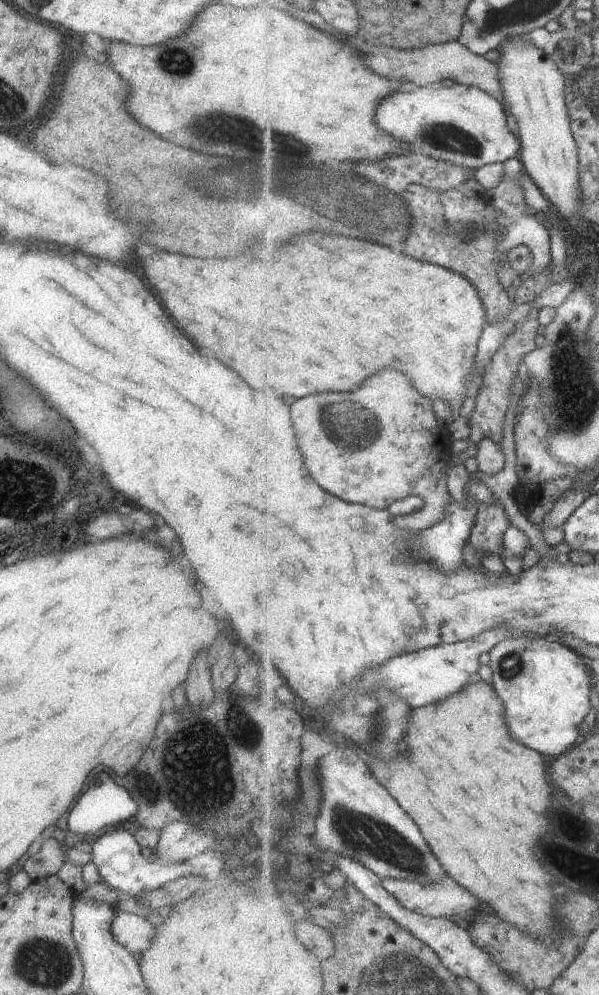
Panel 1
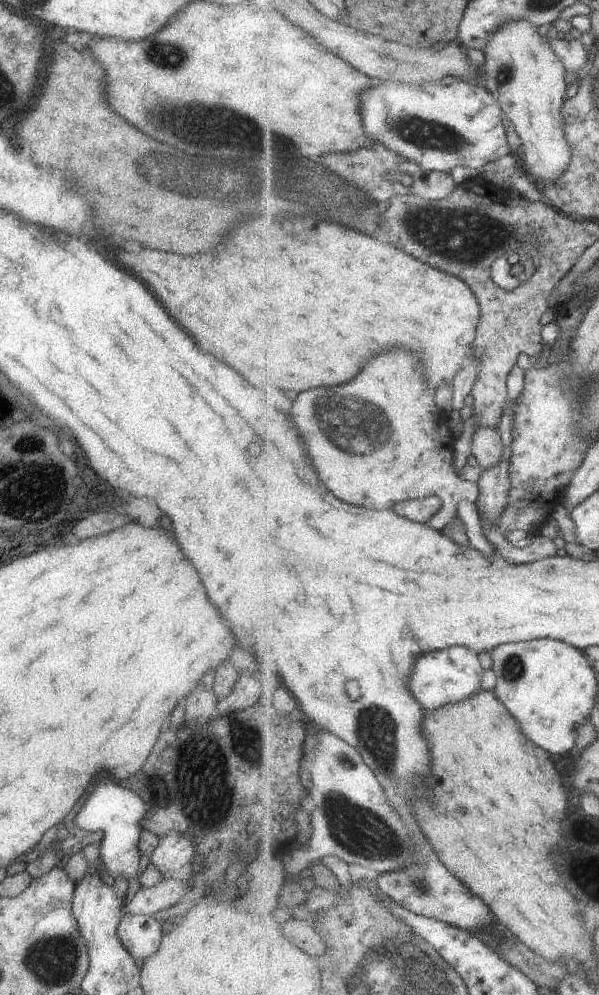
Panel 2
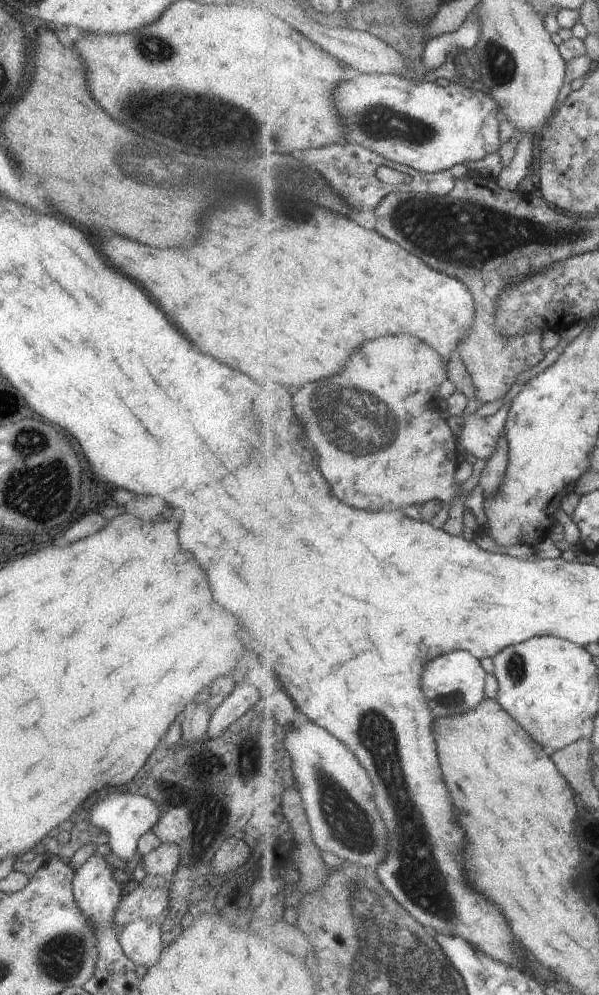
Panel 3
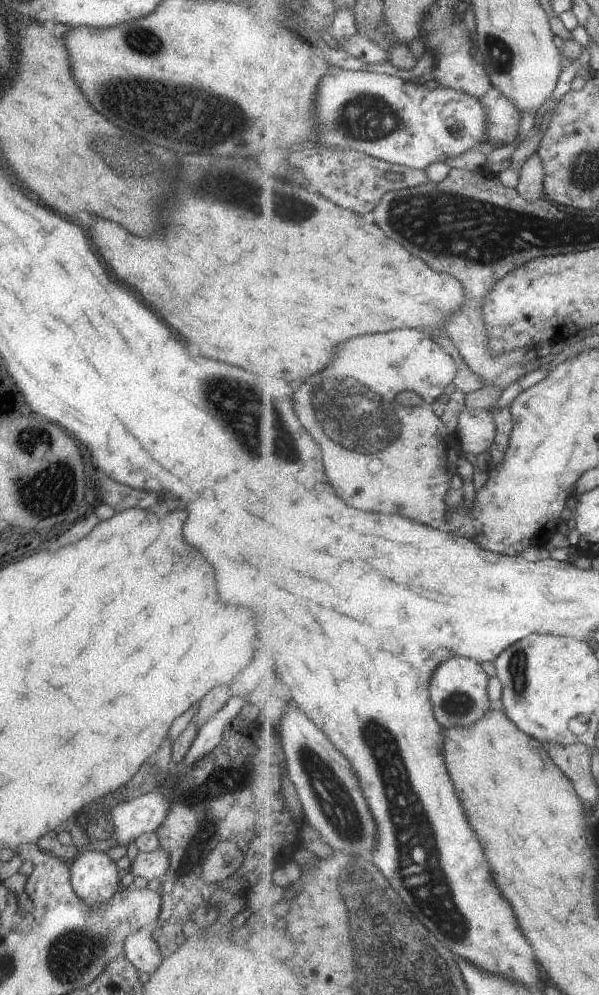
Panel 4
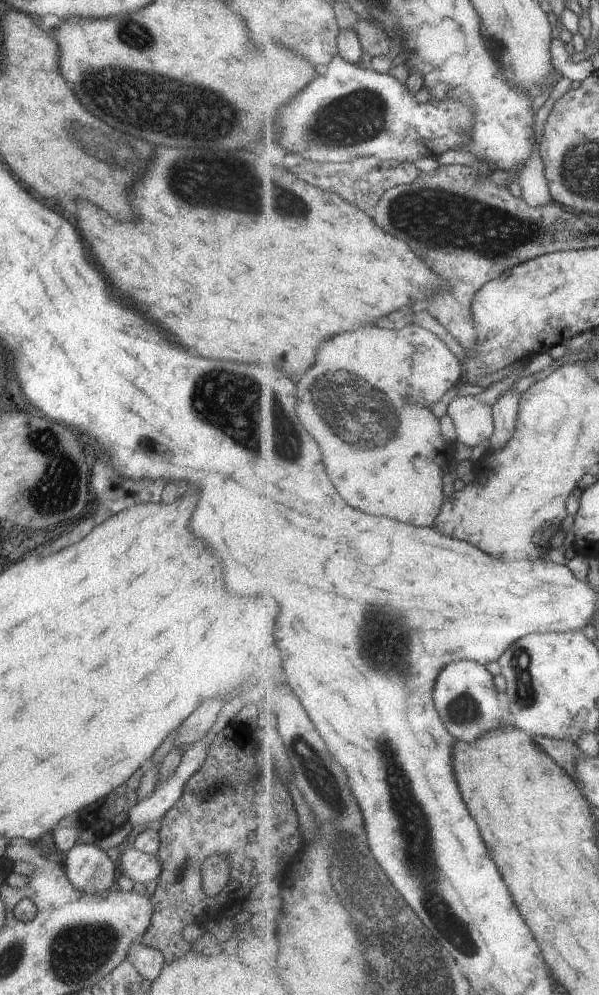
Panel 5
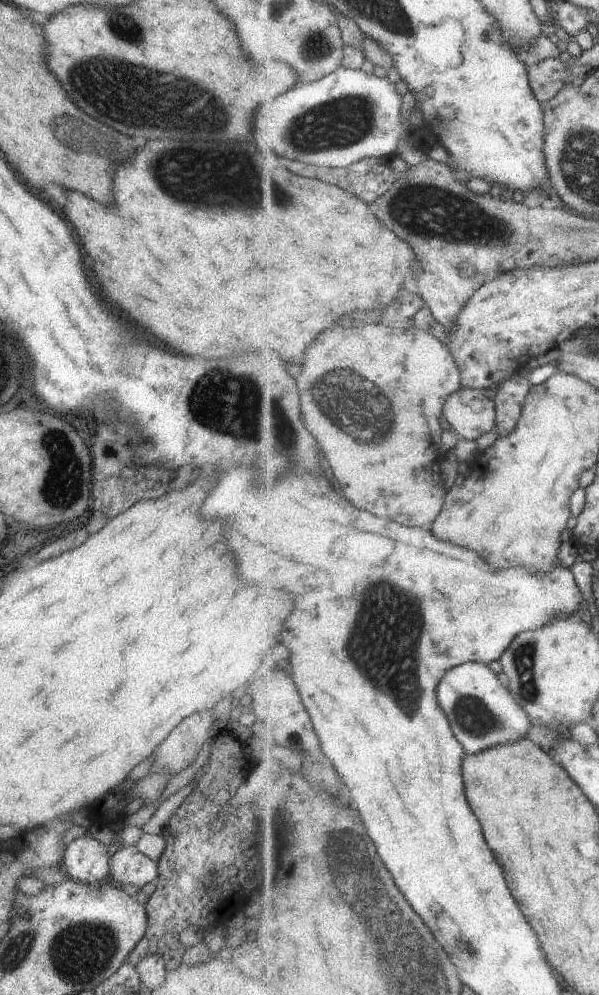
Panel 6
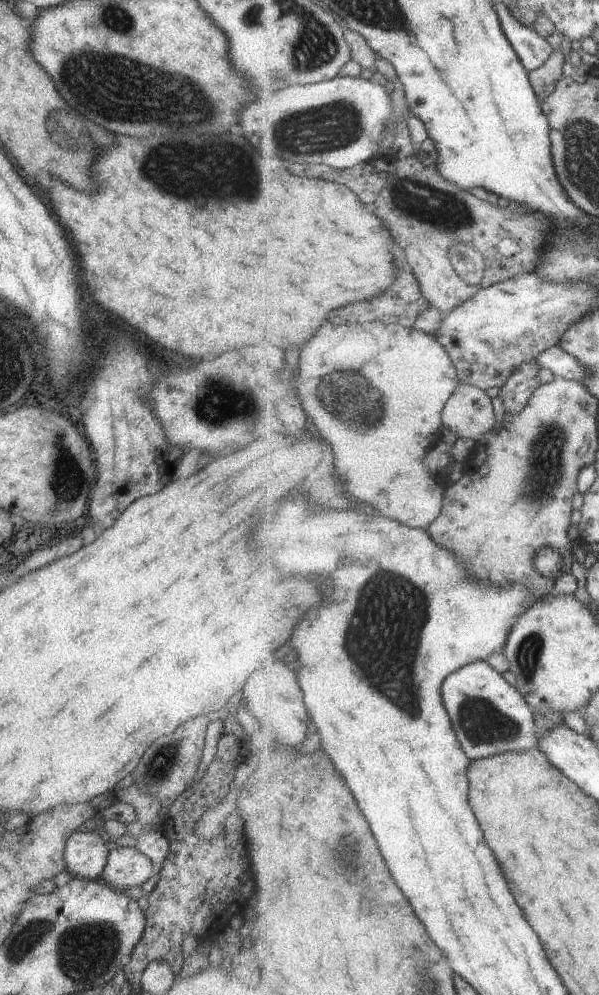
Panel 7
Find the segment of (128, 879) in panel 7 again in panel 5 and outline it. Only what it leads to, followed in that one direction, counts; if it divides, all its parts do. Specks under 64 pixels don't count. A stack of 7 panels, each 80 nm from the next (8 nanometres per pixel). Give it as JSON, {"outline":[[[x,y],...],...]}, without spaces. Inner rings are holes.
{"outline":[[[127,848],[119,855],[118,874],[125,874],[133,883],[147,885],[151,880],[157,880],[161,872],[161,862],[156,854],[138,852]]]}

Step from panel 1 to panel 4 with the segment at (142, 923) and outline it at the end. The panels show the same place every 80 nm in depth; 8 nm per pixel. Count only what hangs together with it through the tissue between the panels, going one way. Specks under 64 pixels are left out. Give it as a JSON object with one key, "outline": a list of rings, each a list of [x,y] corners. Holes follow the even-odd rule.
{"outline":[[[149,922],[130,933],[122,943],[125,958],[137,968],[137,971],[147,974],[159,966],[162,958],[160,949],[152,936],[154,927],[155,922]]]}

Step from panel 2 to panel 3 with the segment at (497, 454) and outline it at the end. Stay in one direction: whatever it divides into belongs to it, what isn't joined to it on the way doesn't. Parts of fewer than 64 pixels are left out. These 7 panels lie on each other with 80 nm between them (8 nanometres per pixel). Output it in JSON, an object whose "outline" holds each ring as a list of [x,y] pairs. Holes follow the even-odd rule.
{"outline":[[[507,398],[507,404],[499,410],[499,414],[490,417],[481,417],[477,414],[465,415],[462,420],[462,431],[459,436],[461,447],[466,453],[471,453],[486,461],[492,458],[502,432],[506,428],[511,398]]]}

